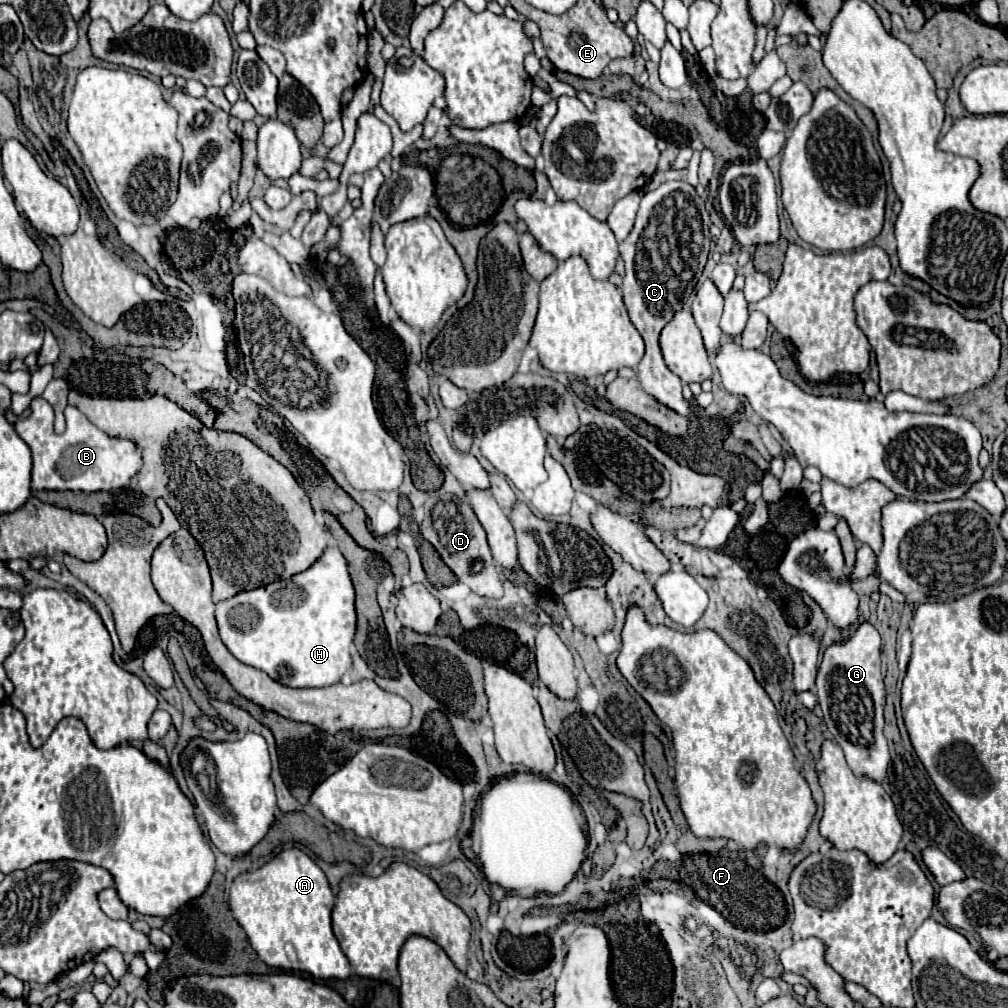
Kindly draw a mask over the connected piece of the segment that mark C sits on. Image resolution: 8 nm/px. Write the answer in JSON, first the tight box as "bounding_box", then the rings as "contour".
{"bounding_box":[620,181,712,417],"contour":[[[668,181],[642,197],[634,229],[626,241],[620,243],[620,255],[626,263],[622,285],[624,303],[632,325],[646,343],[646,355],[638,365],[638,381],[648,395],[684,417],[690,415],[690,405],[682,397],[678,375],[664,363],[658,339],[674,313],[684,307],[702,275],[710,249],[710,225],[712,221],[696,189],[686,181]]]}

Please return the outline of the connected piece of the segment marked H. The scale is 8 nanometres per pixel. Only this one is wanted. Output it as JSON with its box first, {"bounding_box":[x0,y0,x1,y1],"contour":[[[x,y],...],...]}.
{"bounding_box":[216,547,356,689],"contour":[[[328,547],[308,571],[298,573],[288,581],[276,581],[254,591],[242,591],[232,599],[216,603],[216,621],[228,651],[238,661],[268,673],[274,681],[294,689],[334,685],[352,667],[350,647],[356,633],[354,587],[348,575],[346,559],[336,547]]]}

